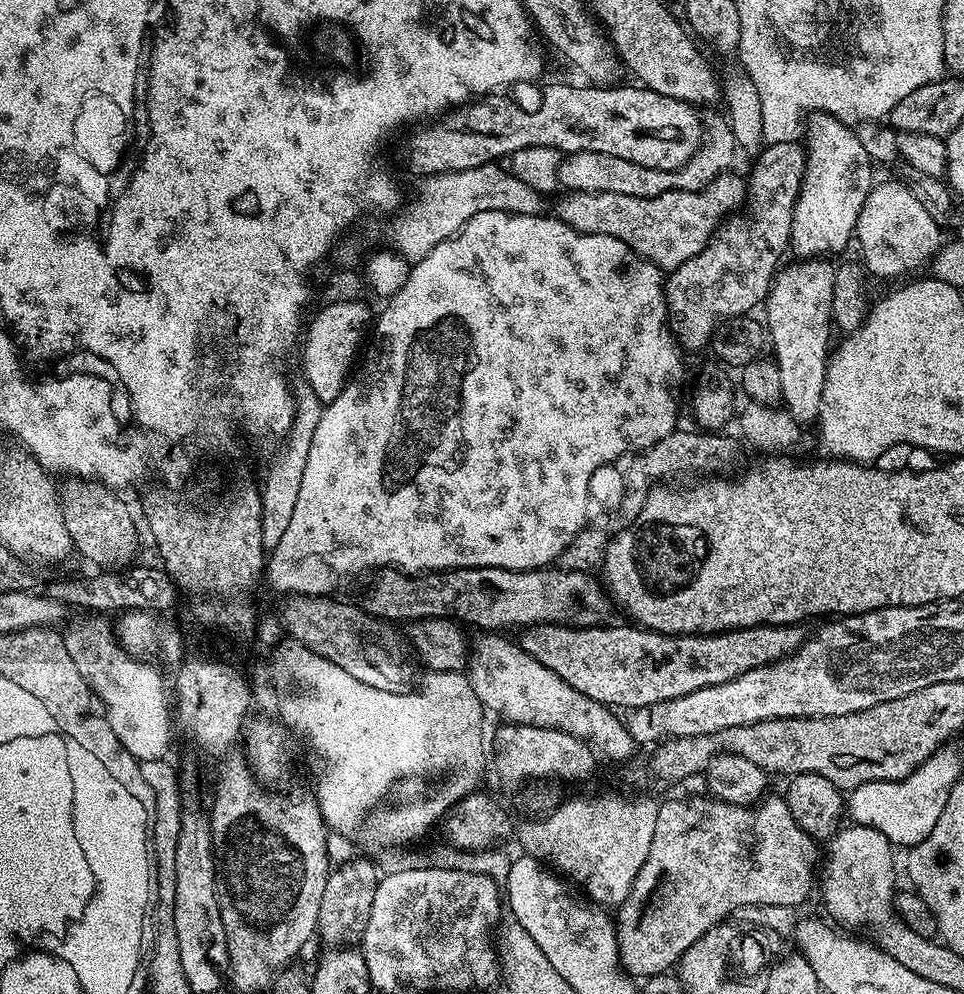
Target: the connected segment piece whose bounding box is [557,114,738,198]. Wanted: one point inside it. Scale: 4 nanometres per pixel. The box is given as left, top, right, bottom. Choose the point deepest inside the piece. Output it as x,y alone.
580,171

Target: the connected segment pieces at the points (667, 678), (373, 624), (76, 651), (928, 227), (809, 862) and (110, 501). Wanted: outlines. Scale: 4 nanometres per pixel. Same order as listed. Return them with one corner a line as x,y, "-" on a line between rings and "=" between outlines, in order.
534,624
519,633
518,643
530,658
542,662
546,670
554,670
562,682
574,686
586,698
616,710
631,710
682,698
694,694
694,690
725,684
750,670
785,660
806,639
805,629
799,624
759,624
710,636
667,636
624,624
617,628
=
288,596
285,604
278,611
283,631
291,639
302,642
314,654
334,662
334,666
342,666
346,674
358,678
358,682
366,682
366,686
374,686
376,690
390,690
391,692
407,692
413,687
412,664
404,660
405,645
391,632
391,627
385,626
375,616
364,611
359,603
343,604
332,596
=
80,620
77,624
70,625
63,637
66,654
74,658
78,674
82,674
82,678
92,689
93,697
108,707
106,710
103,709
102,715
107,720
110,730
114,730
122,747
137,761
165,759
169,755
168,743
172,740
172,728
174,732
174,716
170,711
169,693
168,696
164,693
164,680
148,665
151,663
131,656
120,643
115,631
96,620
=
894,180
873,185
863,203
854,234
857,243
861,244
865,269
870,274
892,278
925,267
931,261
942,243
940,228
941,225
930,218
907,185
=
771,794
765,795
763,799
760,800
759,803
753,804
751,807
746,805
734,805
727,804
725,801
713,799
713,798
705,798
703,800
702,797
696,796
693,800
668,800
665,804
661,803
659,807
656,809
656,821
654,822
654,842
650,842
650,854
646,854
646,862
642,862
642,868
638,870
638,874
634,878
634,882
630,886
630,892
626,894
626,898
619,904
619,906
615,909
614,912
614,923
616,928
616,936
617,936
617,949
620,951
620,967
628,974
628,976
632,978
647,978
650,976
657,976
658,974
662,974
663,972
675,969
677,965
679,965
681,956
684,955
686,950
690,950
690,946
694,946
694,942
698,942
698,938
702,938
702,934
706,934
710,929
714,926
718,926
719,924
725,923
729,919
728,916
731,912
739,913
741,910
745,908
753,908
754,906
758,906
759,904
765,904
766,906
786,906
787,908
799,909
801,907
800,903
803,902
804,899
807,898
808,895
813,895
814,892
814,877
818,872
818,856
816,860
816,848
818,848
817,841
813,840
811,836
808,836
800,826
798,826
798,822
794,822
794,818
790,814
790,810
788,809
788,804
784,801
783,795
777,794
777,796
771,796
=
70,478
64,483
60,488
63,521
70,533
73,549
102,570
129,567
138,550
138,532
129,506
113,493
115,491
109,485
99,481

